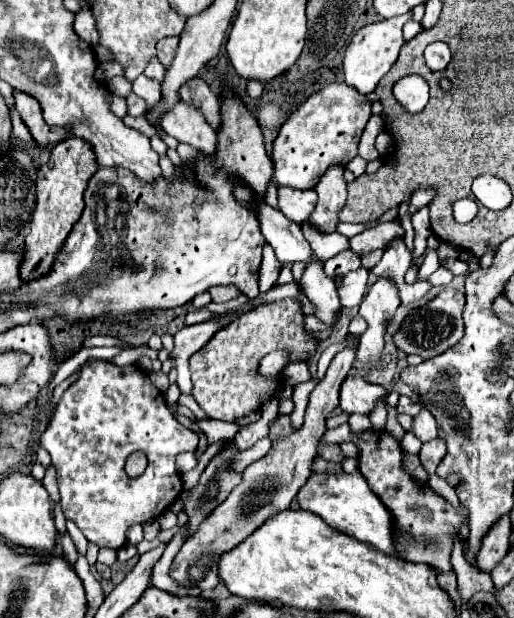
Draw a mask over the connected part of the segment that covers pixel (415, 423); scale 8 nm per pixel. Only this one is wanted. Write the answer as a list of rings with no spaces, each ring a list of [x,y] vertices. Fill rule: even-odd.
[[[422,410],[416,418],[412,418],[410,432],[412,432],[416,438],[420,438],[422,442],[426,442],[426,440],[436,438],[436,434],[438,434],[438,426],[434,424],[434,418],[430,416],[430,412]]]

